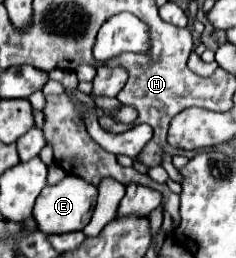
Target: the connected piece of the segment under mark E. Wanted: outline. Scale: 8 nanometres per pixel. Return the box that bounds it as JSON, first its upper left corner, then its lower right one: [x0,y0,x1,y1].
[33,175,97,235]

